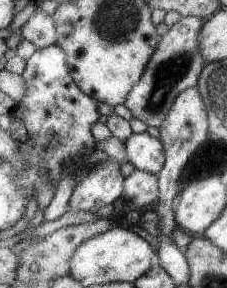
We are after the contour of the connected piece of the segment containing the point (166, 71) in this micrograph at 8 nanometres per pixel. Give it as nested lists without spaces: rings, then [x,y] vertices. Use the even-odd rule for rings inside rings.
[[[181,17],[170,27],[170,32],[162,37],[151,63],[147,66],[147,71],[125,102],[136,119],[160,129],[178,95],[187,88],[199,84],[204,67],[208,63],[200,50],[200,35],[206,22],[200,17]]]

